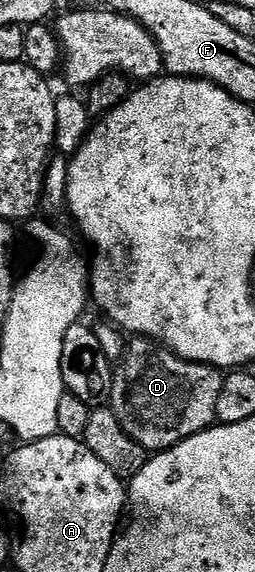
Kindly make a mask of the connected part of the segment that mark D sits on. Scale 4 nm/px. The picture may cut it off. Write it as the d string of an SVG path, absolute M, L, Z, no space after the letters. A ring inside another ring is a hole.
M136 337L127 344L123 362L115 368L110 406L118 421L122 421L122 429L126 429L126 433L130 433L130 437L134 437L134 441L138 441L145 451L169 451L174 445L207 431L216 423L218 393L222 393L223 380L224 375L217 368L207 367L204 363L191 363L153 340Z

